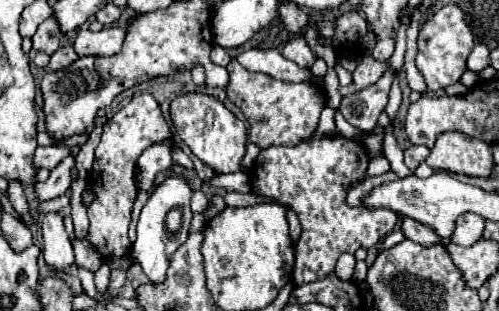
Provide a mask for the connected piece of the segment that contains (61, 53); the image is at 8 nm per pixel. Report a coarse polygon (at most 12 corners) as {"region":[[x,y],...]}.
{"region":[[62,45],[48,63],[48,71],[68,67],[78,59],[74,47]]}

